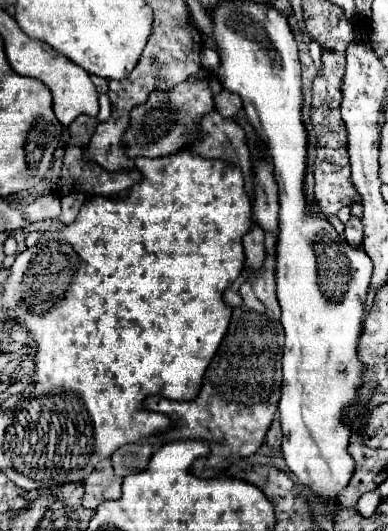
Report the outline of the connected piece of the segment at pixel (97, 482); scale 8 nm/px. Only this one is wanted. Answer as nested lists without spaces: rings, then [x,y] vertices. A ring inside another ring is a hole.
[[[109,458],[101,460],[95,466],[95,470],[89,474],[89,478],[85,478],[83,506],[95,510],[105,500],[121,498],[121,482],[123,482],[123,478],[119,478],[113,472],[111,460]]]

